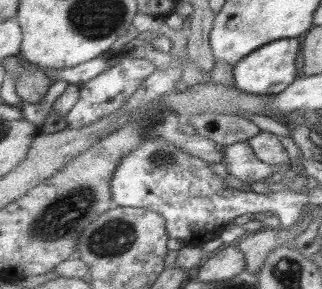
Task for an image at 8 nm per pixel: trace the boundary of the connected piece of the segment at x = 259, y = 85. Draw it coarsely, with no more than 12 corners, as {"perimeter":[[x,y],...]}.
{"perimeter":[[297,38],[268,42],[233,66],[234,87],[278,94],[296,78]]}

